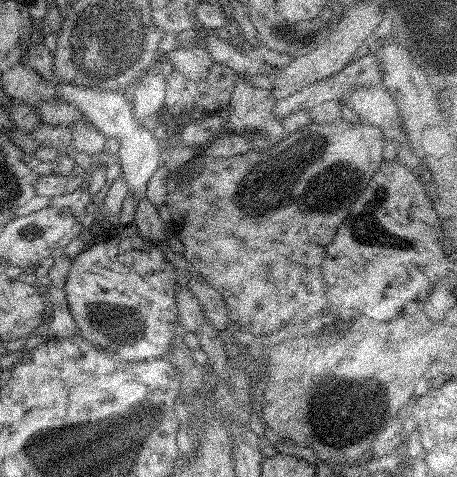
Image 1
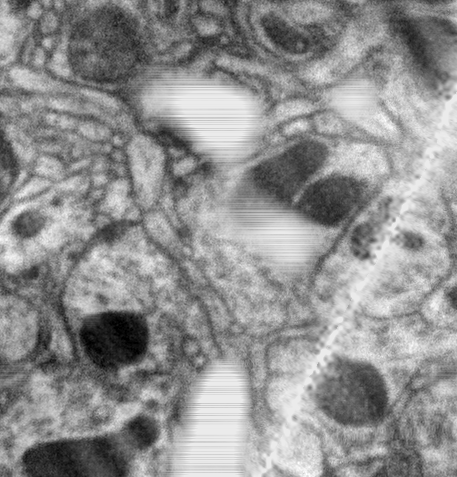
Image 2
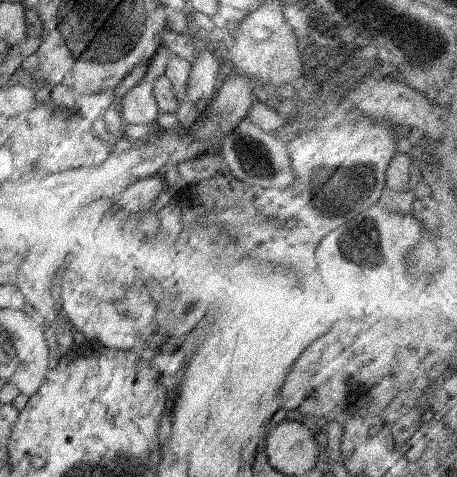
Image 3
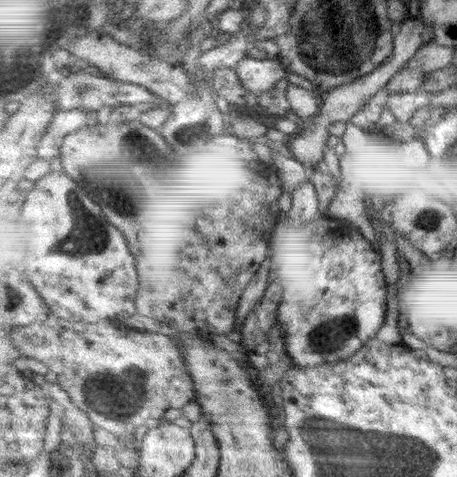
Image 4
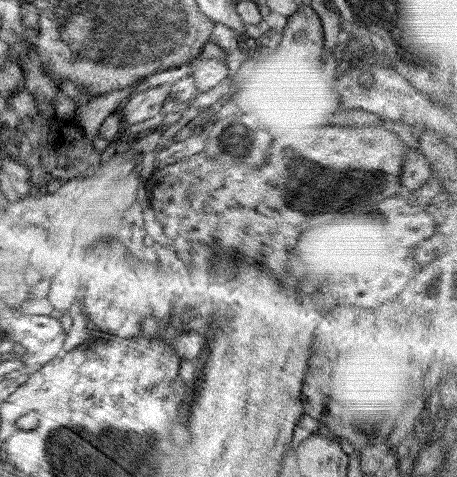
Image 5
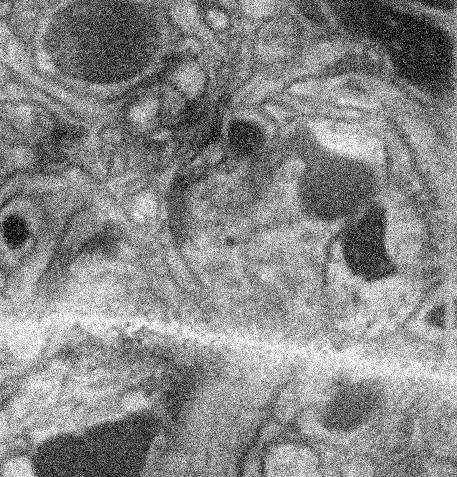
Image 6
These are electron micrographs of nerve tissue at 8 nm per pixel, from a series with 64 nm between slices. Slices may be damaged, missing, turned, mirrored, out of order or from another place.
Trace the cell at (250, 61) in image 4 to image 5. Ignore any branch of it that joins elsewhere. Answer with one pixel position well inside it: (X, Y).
(211, 74)

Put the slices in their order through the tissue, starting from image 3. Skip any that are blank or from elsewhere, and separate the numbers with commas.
3, 5, 6, 4, 1, 2

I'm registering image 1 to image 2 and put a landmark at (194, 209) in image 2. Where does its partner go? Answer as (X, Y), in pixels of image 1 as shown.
(186, 203)

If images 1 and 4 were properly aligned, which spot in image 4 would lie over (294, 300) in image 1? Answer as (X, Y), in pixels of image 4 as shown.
(170, 308)

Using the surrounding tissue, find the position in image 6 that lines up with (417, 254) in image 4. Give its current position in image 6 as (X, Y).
(28, 272)

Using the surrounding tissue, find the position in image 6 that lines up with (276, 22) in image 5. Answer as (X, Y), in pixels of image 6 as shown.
(246, 28)

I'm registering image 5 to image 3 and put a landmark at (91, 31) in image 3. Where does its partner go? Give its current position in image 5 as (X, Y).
(108, 33)

